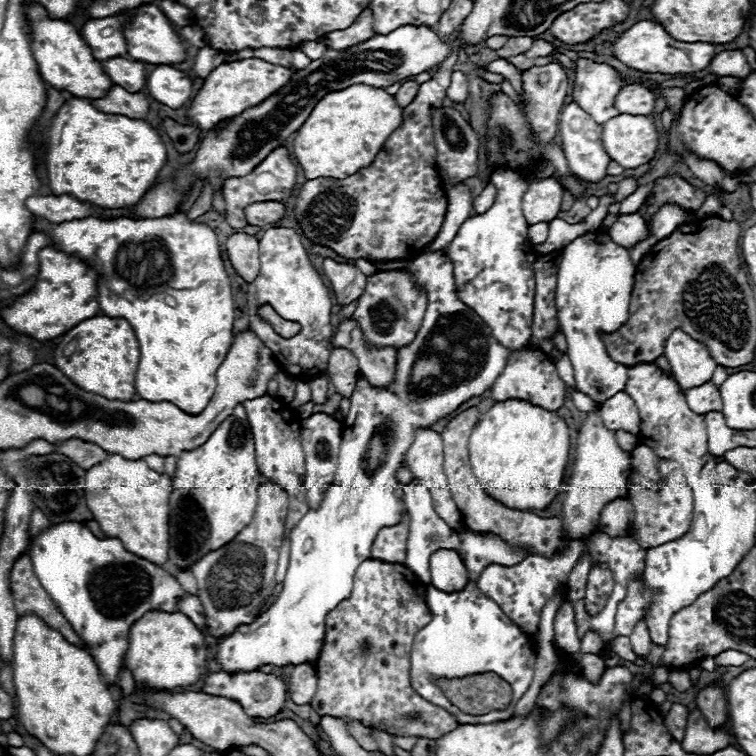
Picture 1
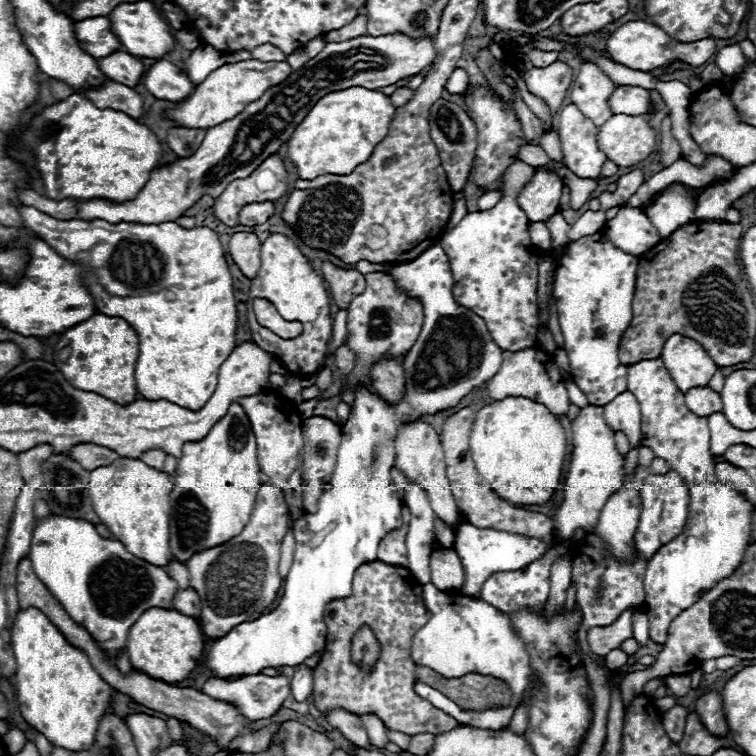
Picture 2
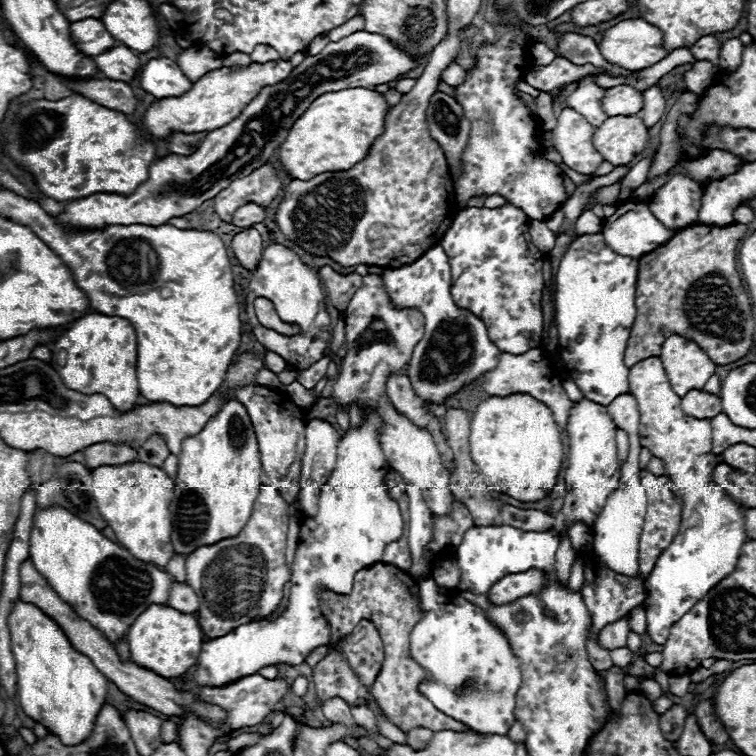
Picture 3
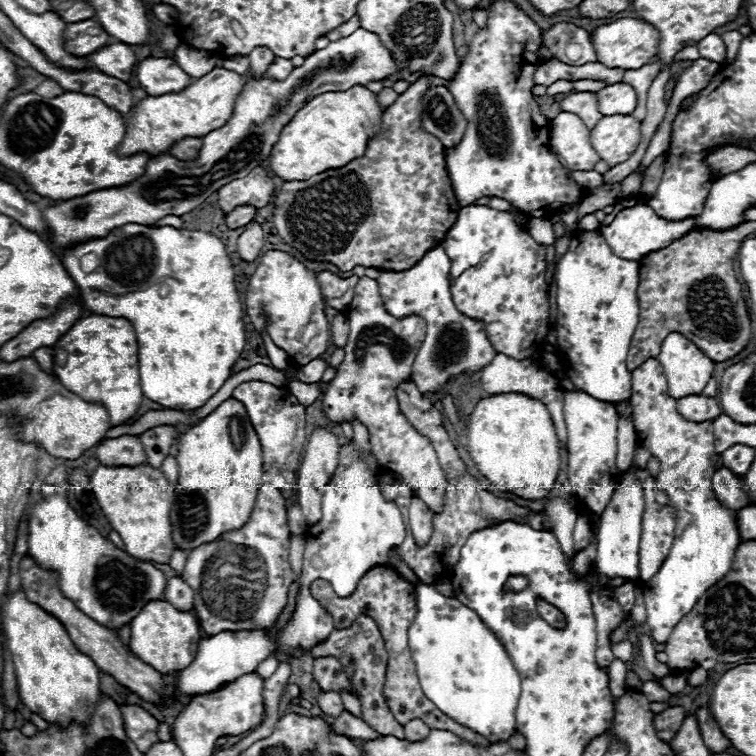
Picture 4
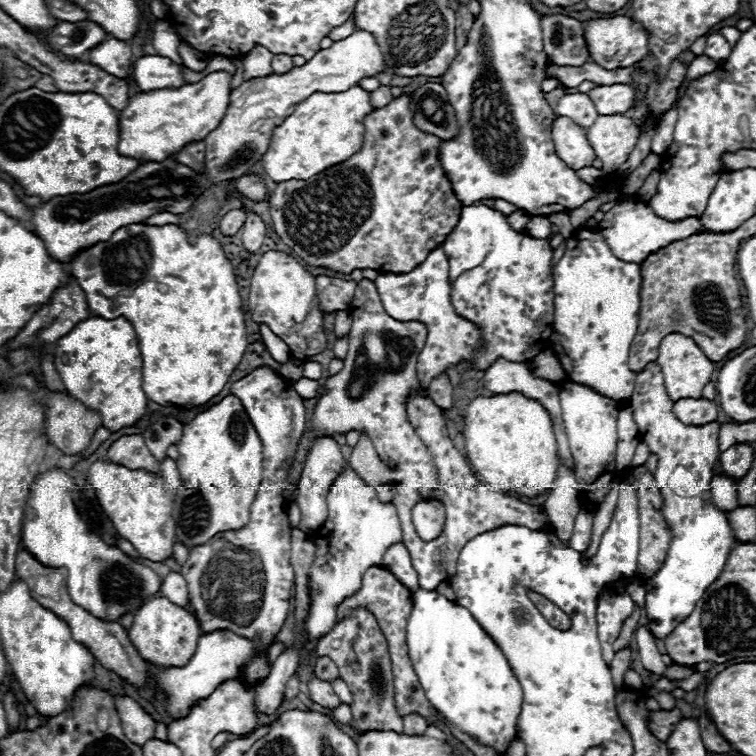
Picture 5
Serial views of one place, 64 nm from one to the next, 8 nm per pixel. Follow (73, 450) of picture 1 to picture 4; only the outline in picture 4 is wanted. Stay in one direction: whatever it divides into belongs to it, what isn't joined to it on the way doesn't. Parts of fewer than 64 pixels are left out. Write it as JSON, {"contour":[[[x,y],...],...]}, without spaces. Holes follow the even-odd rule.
{"contour":[[[120,436],[102,440],[94,452],[96,460],[106,466],[138,466],[148,464],[138,436]]]}

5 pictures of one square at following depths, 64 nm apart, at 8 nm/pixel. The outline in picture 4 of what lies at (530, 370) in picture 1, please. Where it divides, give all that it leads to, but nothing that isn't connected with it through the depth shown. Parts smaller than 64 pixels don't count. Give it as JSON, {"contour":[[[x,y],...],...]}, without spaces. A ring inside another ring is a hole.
{"contour":[[[540,352],[532,354],[530,358],[524,360],[514,360],[506,354],[498,354],[490,366],[486,366],[482,370],[482,388],[488,394],[510,394],[510,392],[518,392],[518,394],[526,394],[530,398],[536,398],[540,402],[546,404],[546,408],[552,414],[554,426],[556,426],[556,434],[560,438],[562,444],[566,444],[566,426],[564,426],[564,390],[558,382],[558,378],[550,372],[546,372],[540,364]]]}

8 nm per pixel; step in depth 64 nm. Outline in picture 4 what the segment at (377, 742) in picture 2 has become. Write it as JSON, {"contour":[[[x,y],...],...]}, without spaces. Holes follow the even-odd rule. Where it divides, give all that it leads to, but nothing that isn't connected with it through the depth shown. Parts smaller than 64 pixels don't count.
{"contour":[[[340,692],[340,696],[342,696],[342,702],[346,704],[346,710],[348,710],[352,716],[362,718],[362,706],[360,706],[360,702],[358,702],[352,694],[348,694],[348,692]]]}

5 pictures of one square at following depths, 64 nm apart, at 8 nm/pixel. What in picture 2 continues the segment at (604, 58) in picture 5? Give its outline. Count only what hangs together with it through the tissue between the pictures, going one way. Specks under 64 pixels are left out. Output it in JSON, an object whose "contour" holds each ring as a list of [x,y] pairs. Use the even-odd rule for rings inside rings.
{"contour":[[[628,22],[624,26],[620,26],[608,40],[608,54],[618,62],[624,64],[632,70],[642,70],[642,72],[650,72],[662,66],[672,66],[672,64],[690,64],[692,68],[704,66],[710,62],[710,58],[716,54],[716,42],[712,38],[704,38],[698,42],[678,42],[672,40],[660,26],[650,24],[650,22]]]}

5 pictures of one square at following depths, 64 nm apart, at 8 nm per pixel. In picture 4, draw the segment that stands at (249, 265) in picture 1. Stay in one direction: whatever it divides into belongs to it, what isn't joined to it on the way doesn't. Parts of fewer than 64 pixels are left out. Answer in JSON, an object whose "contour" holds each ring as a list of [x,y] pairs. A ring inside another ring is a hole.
{"contour":[[[252,220],[250,224],[246,224],[246,230],[238,236],[236,248],[238,248],[238,254],[240,254],[240,258],[242,258],[244,262],[254,262],[254,260],[260,256],[262,244],[264,244],[264,232],[262,232],[262,228]]]}

